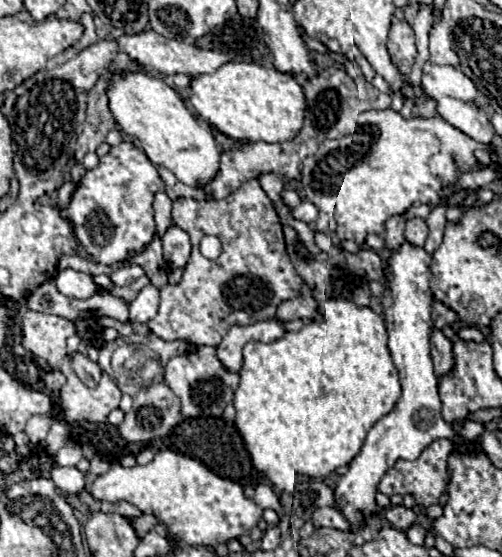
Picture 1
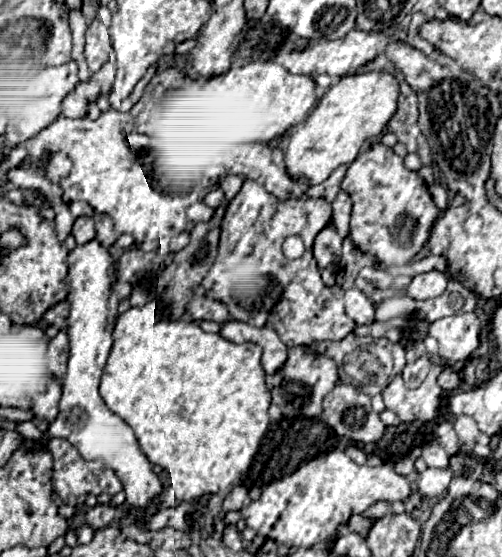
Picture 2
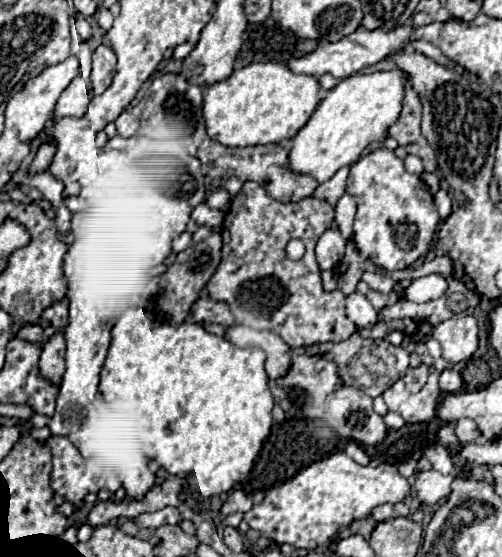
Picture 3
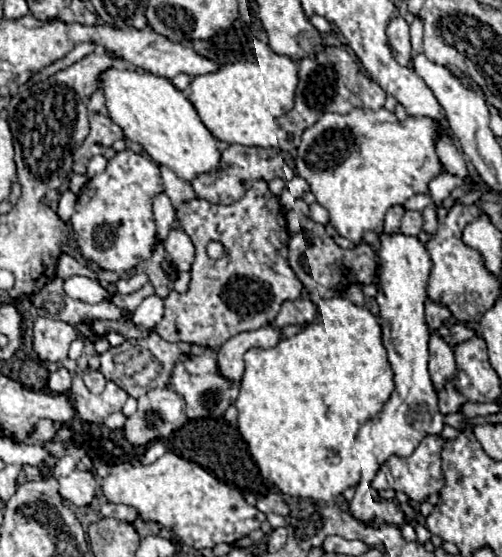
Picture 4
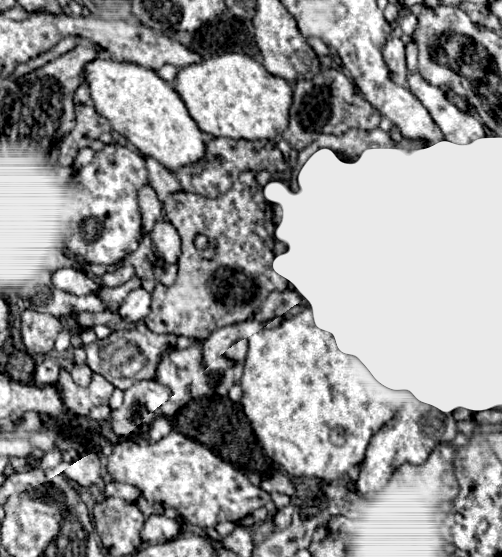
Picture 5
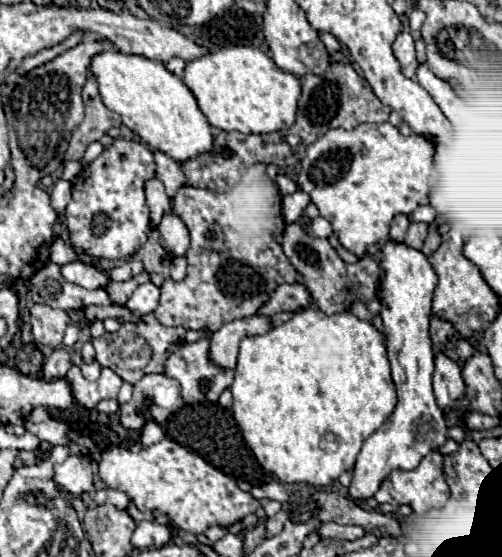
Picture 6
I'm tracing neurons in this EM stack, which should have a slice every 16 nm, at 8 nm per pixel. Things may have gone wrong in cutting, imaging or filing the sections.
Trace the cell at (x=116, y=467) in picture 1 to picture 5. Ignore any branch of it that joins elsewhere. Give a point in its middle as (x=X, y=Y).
(x=177, y=473)

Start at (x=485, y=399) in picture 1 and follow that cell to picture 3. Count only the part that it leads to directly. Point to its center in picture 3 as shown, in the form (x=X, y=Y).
(x=18, y=382)

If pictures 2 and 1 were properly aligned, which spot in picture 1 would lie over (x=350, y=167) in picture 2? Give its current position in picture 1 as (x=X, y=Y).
(x=153, y=167)

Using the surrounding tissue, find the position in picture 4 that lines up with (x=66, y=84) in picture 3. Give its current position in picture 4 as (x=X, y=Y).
(x=427, y=84)

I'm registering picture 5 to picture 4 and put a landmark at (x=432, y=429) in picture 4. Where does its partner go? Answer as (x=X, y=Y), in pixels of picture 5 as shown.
(x=445, y=437)

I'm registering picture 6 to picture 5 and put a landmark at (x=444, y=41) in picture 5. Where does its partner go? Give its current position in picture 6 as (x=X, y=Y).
(x=453, y=35)

